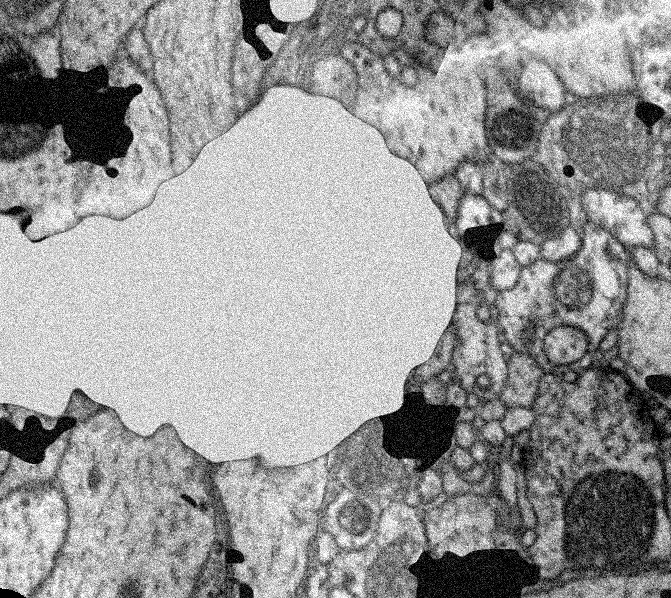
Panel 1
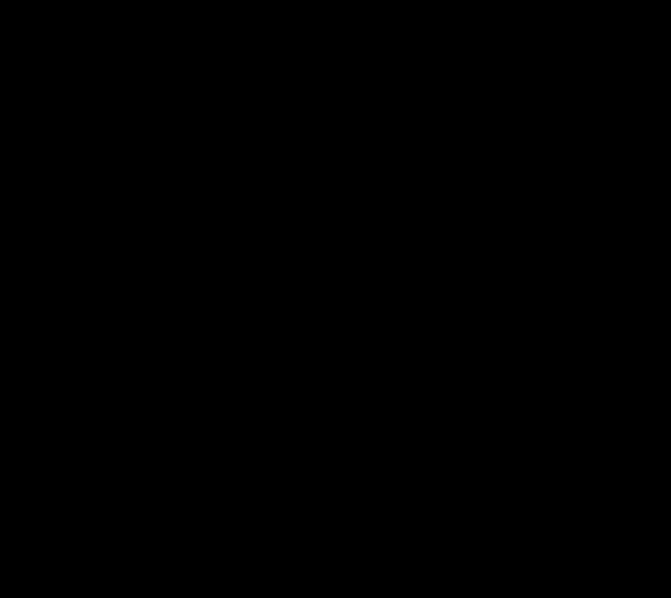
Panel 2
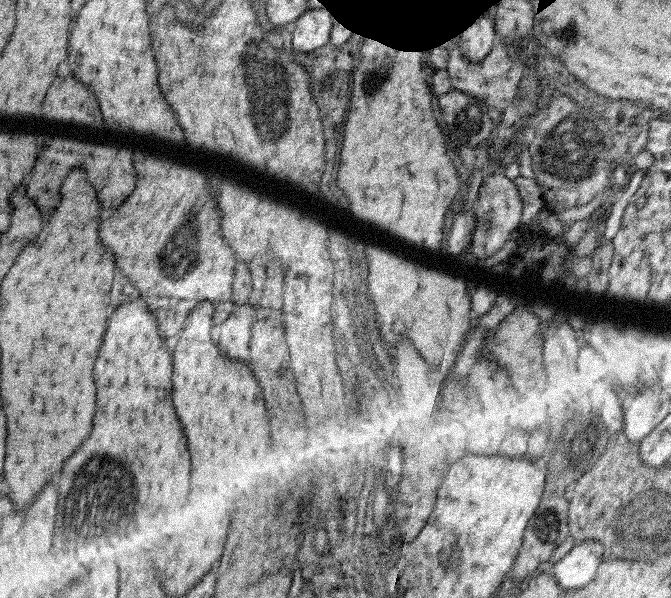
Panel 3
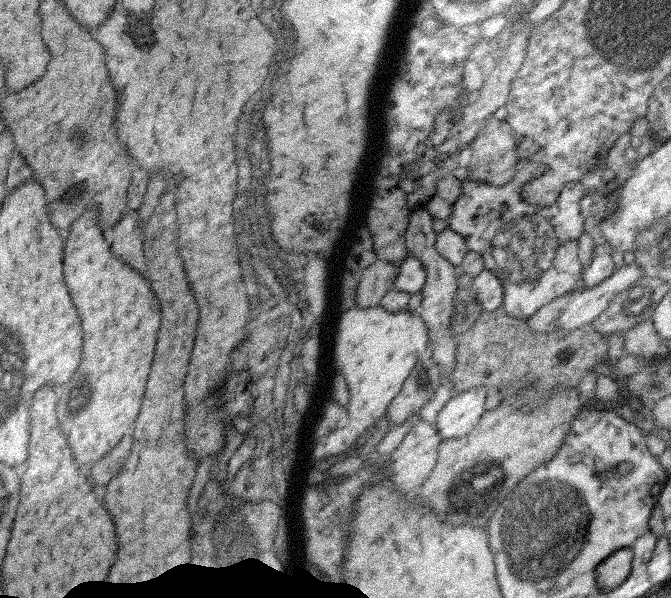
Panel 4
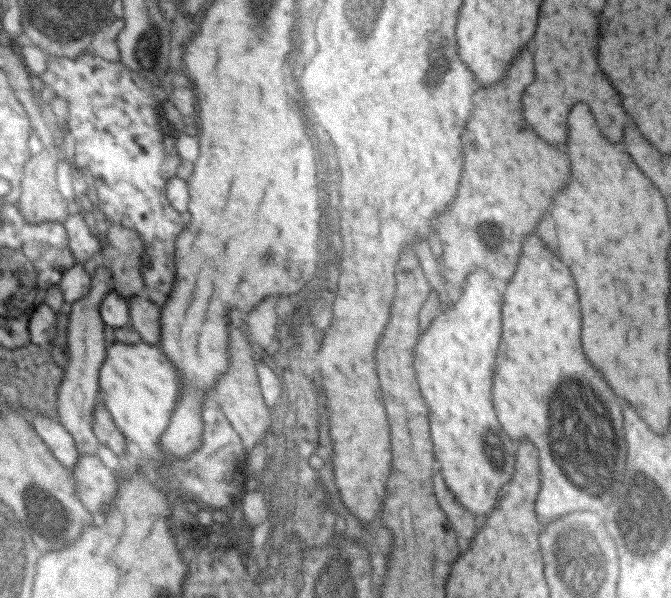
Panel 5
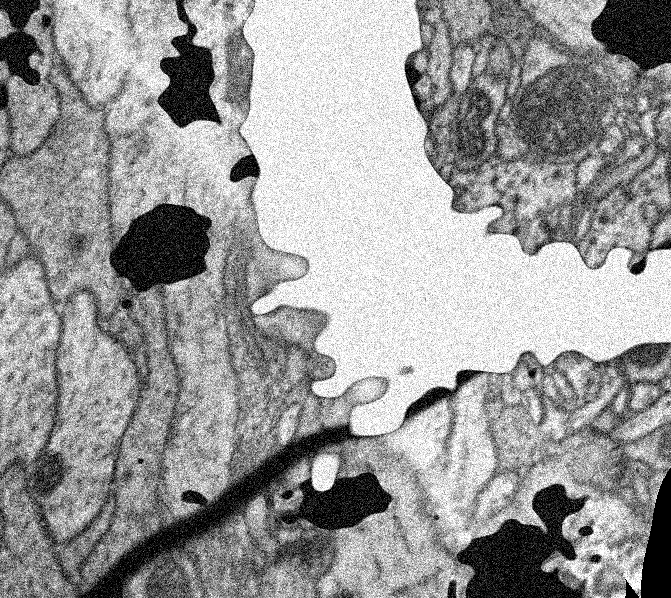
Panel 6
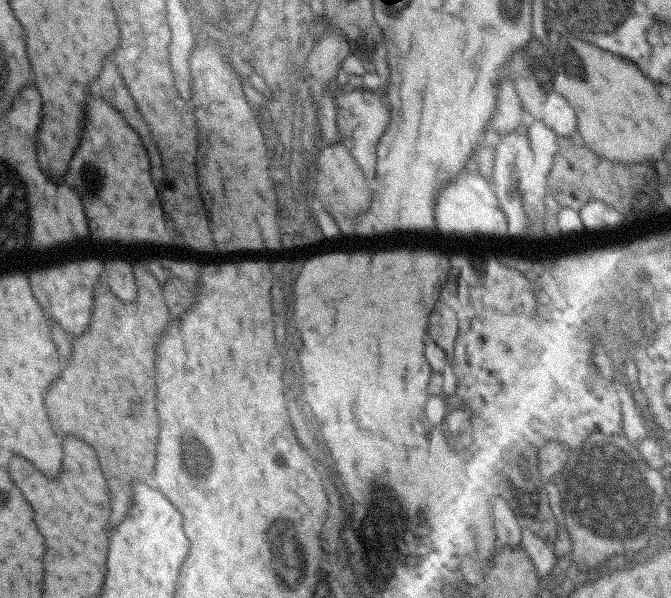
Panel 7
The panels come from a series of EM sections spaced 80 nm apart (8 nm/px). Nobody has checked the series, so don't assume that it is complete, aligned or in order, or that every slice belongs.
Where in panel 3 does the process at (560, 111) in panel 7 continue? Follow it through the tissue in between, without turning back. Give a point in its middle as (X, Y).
(576, 569)

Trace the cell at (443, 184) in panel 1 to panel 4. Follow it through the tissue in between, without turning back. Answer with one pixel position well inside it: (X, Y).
(373, 284)

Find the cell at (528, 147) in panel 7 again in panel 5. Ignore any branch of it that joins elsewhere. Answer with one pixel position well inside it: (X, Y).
(76, 392)

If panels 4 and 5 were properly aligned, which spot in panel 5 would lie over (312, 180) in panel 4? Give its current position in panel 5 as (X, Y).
(271, 211)

